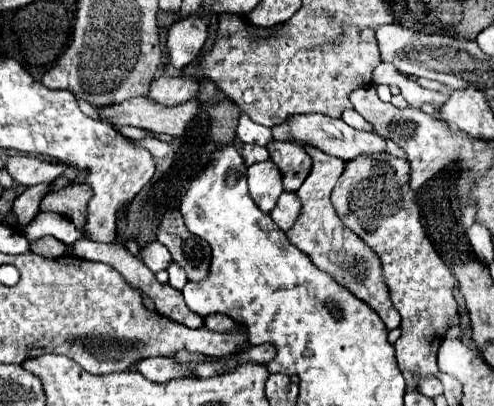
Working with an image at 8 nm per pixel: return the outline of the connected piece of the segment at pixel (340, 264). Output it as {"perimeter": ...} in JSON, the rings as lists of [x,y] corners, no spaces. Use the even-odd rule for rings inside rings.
{"perimeter":[[[309,145],[303,149],[307,151],[307,155],[313,157],[313,167],[311,167],[309,177],[297,189],[297,197],[301,201],[301,213],[299,213],[295,225],[289,231],[285,231],[287,239],[297,249],[307,253],[309,259],[321,271],[335,277],[335,281],[339,285],[343,285],[355,297],[359,297],[361,301],[371,305],[379,313],[379,317],[385,321],[387,329],[397,329],[401,325],[401,317],[399,317],[399,311],[391,305],[391,297],[389,297],[387,285],[385,285],[383,275],[381,275],[383,265],[381,265],[377,253],[373,249],[369,249],[369,245],[365,241],[361,241],[359,235],[353,235],[351,229],[347,229],[343,225],[343,221],[339,219],[339,215],[335,213],[335,209],[329,201],[329,195],[331,195],[337,179],[341,177],[343,169],[345,169],[345,161],[331,157],[319,149],[311,149]]]}

